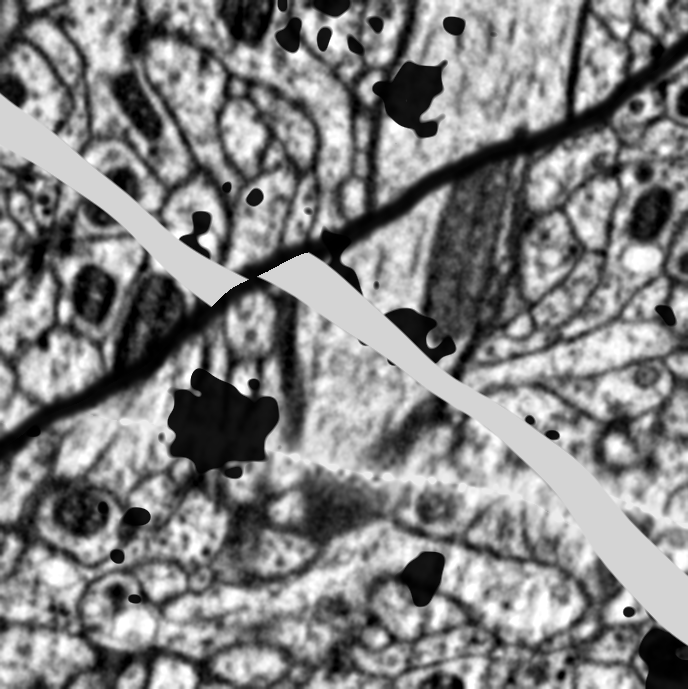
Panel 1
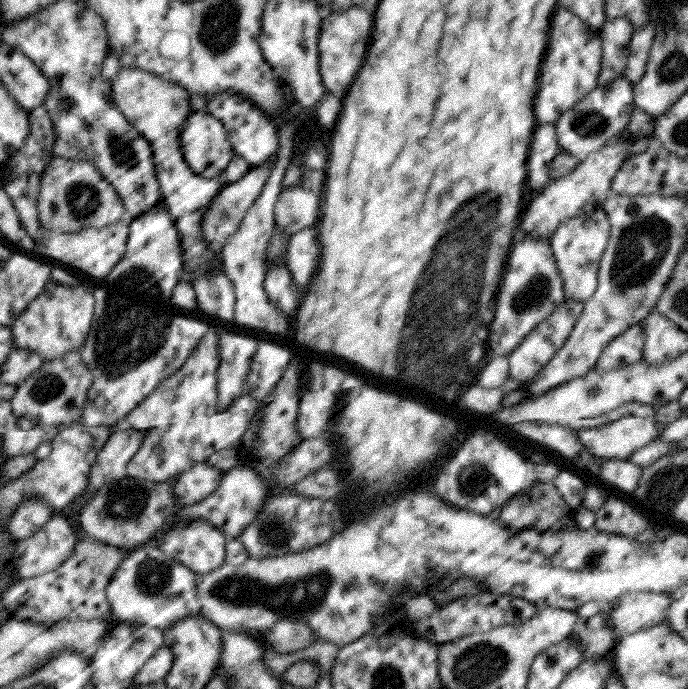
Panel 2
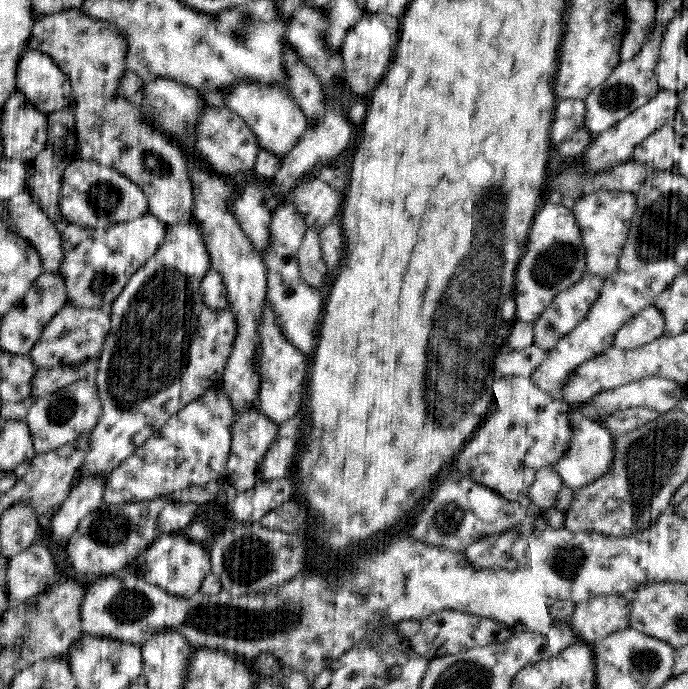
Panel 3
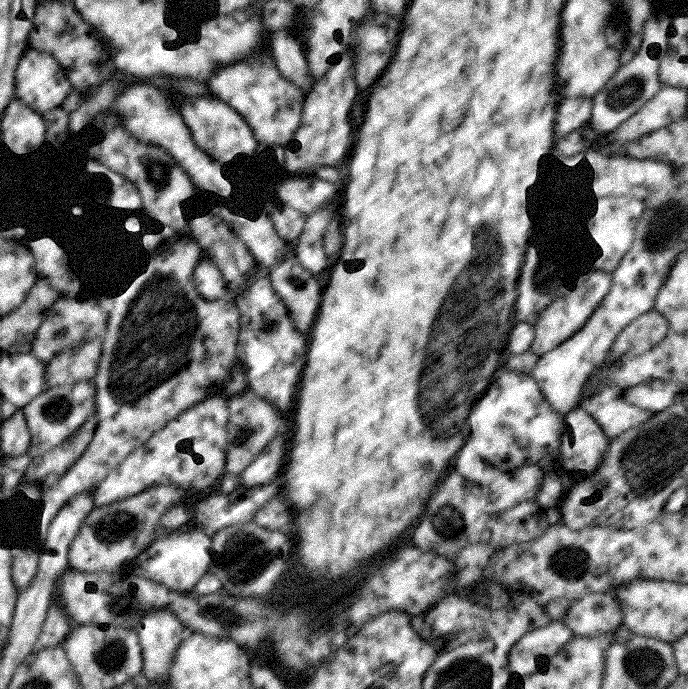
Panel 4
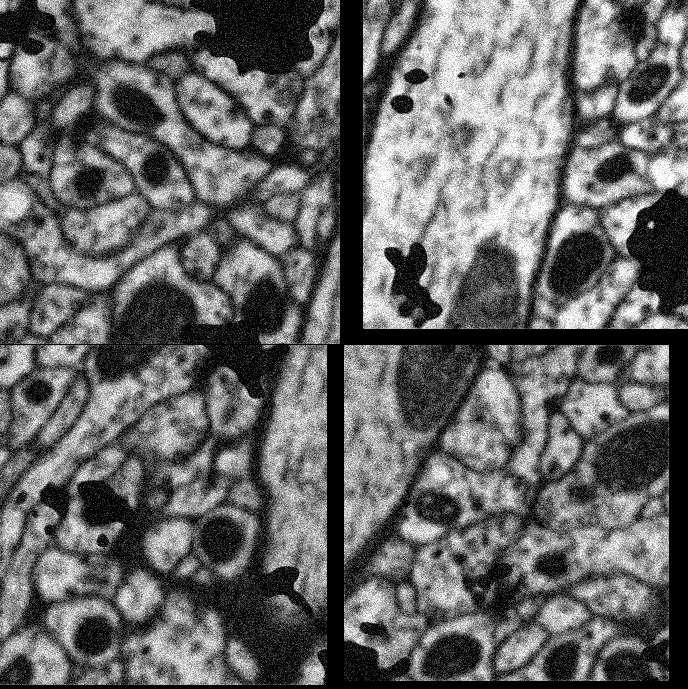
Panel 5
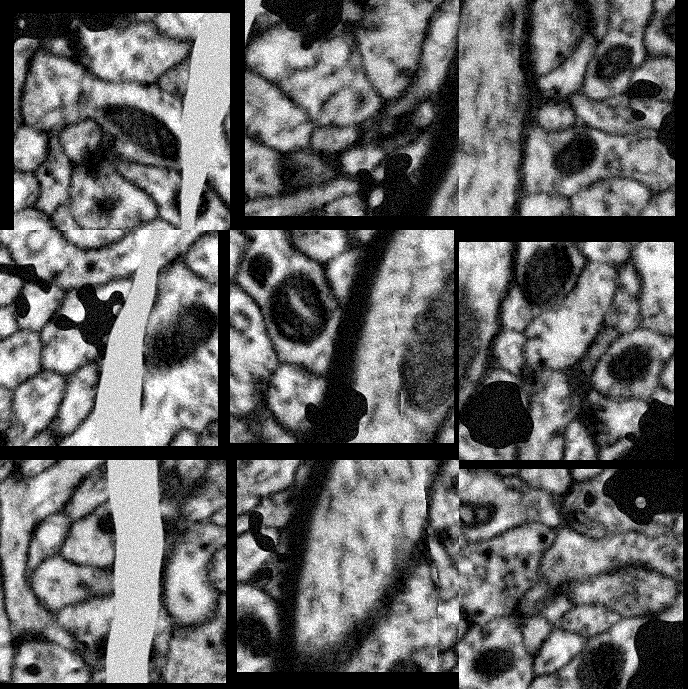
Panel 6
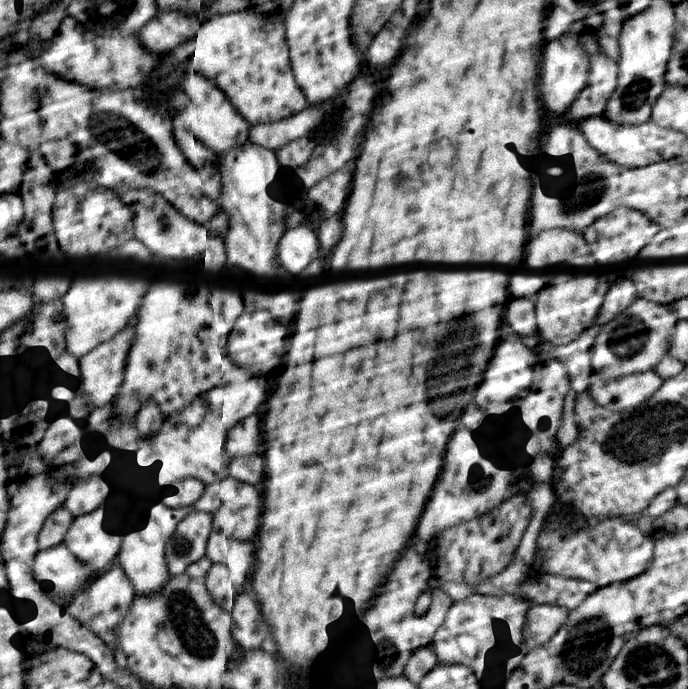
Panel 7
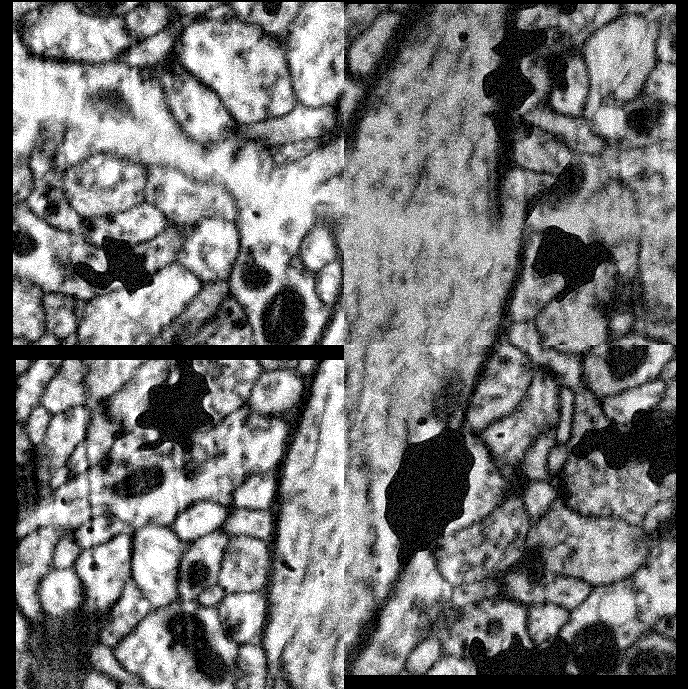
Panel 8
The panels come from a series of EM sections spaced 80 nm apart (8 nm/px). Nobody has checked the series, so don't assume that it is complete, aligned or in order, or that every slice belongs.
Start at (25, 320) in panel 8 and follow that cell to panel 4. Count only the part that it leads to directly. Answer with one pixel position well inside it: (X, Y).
(14, 268)

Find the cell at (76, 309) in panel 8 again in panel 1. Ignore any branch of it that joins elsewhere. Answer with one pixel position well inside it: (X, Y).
(66, 367)

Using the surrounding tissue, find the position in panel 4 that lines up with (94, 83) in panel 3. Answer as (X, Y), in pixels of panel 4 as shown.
(92, 81)

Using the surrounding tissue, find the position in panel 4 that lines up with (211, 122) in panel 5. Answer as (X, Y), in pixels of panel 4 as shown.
(216, 136)

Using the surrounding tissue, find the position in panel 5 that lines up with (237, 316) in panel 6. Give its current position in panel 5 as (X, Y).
(207, 313)

